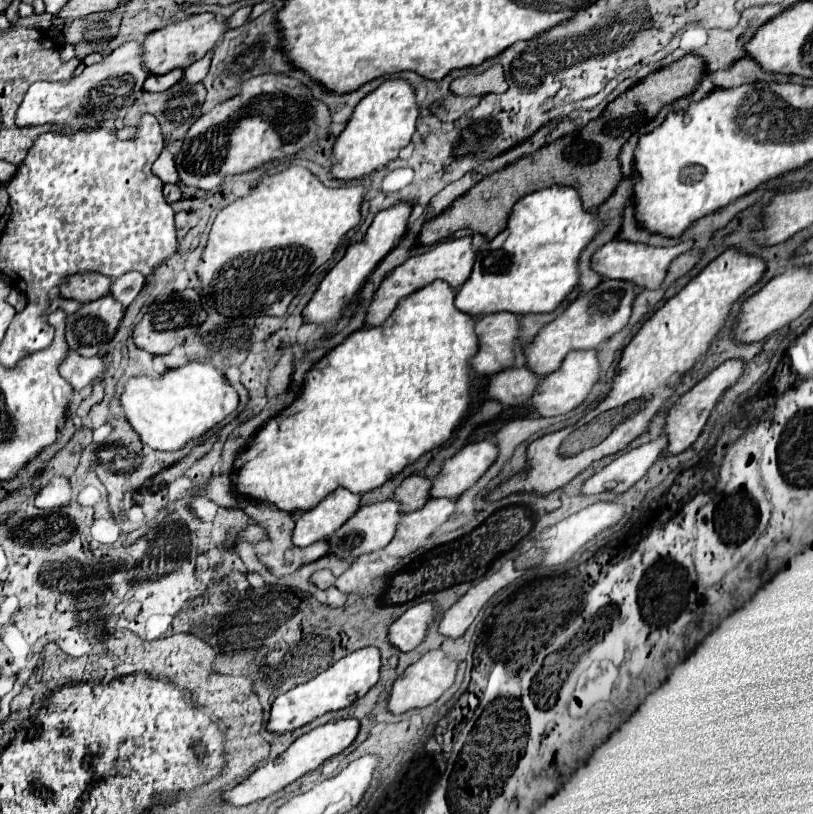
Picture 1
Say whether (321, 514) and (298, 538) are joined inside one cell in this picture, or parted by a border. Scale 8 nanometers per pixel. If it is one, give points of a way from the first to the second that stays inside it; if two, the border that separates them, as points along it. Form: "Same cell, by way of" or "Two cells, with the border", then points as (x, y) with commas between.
Same cell, by way of (309, 535)

